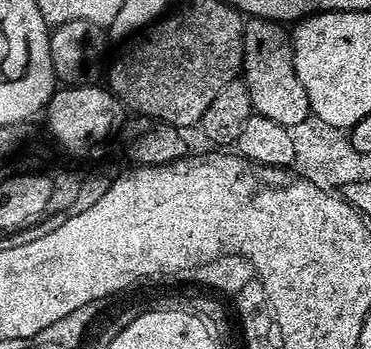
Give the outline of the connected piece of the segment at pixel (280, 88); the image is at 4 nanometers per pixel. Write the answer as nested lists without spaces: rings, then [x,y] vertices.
[[[250,18],[242,28],[242,69],[240,71],[241,81],[245,82],[248,88],[251,111],[260,116],[268,116],[268,120],[276,120],[276,124],[289,127],[311,115],[308,92],[304,92],[304,84],[300,84],[300,76],[296,76],[291,37],[291,31],[283,23],[274,22],[270,18]]]

